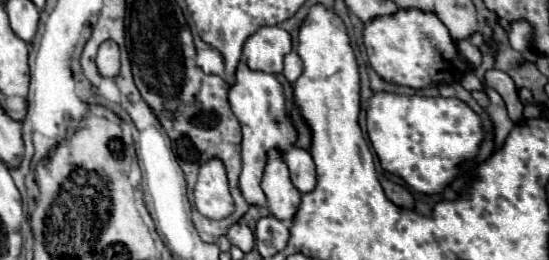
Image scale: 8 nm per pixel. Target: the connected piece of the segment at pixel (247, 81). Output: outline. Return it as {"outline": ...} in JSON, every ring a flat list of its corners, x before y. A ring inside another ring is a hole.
{"outline":[[241,61,235,71,235,83,231,85,231,91,229,91,229,103,243,131,243,171,239,177,239,187,249,205,263,207,267,199,259,185,261,185,261,177,267,161,267,151,273,147,285,151,289,145,295,143,295,131,285,113,283,89,275,79,275,75,253,71,245,65,245,61]]}

